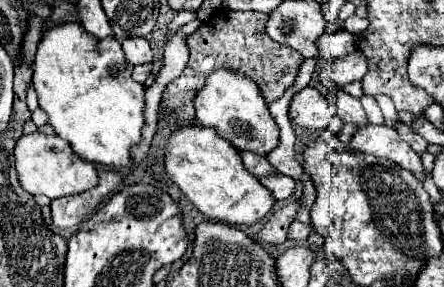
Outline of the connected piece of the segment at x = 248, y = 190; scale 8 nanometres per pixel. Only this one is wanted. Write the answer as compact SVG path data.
M191 125L189 129L175 131L167 143L165 167L171 181L175 181L191 203L209 219L229 225L255 225L269 215L275 205L273 193L261 185L259 177L245 169L239 149L215 129Z

